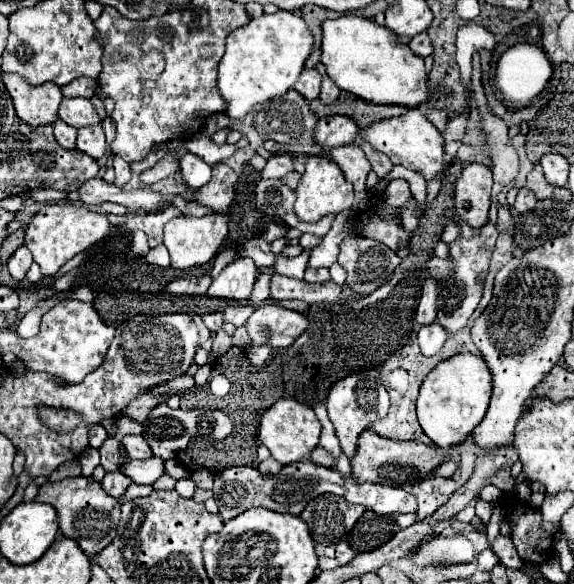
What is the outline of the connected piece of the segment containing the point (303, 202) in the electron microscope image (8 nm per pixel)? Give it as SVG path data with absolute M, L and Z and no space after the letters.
M308 157L306 171L296 189L296 215L302 221L318 221L326 213L340 213L350 209L354 203L354 189L344 179L342 169L330 157Z

